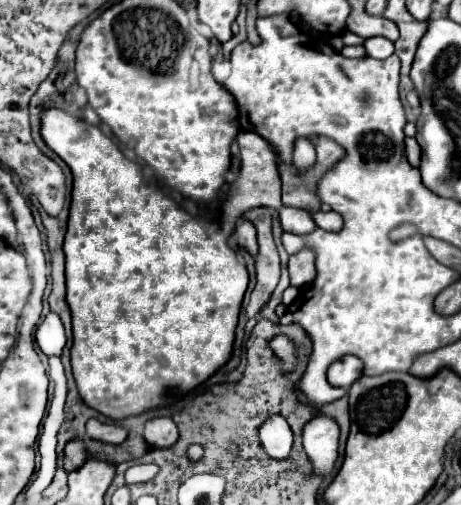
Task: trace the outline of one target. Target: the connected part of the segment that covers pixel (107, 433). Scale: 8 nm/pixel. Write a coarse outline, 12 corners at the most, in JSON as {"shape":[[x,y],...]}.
{"shape":[[88,420],[86,436],[106,444],[122,444],[126,428]]}

